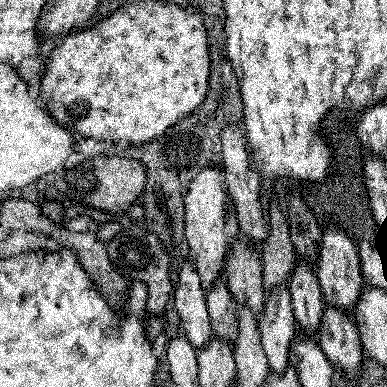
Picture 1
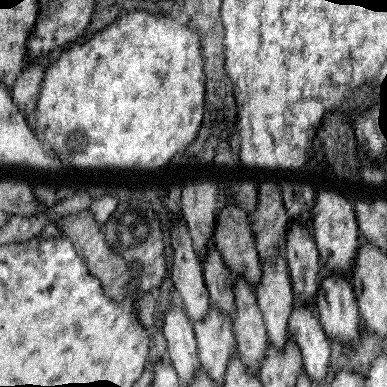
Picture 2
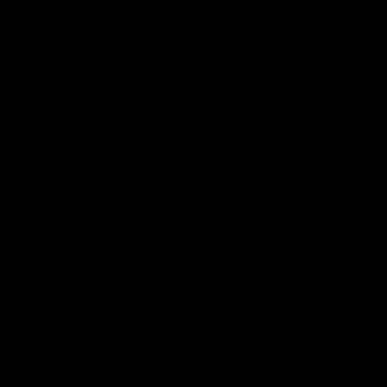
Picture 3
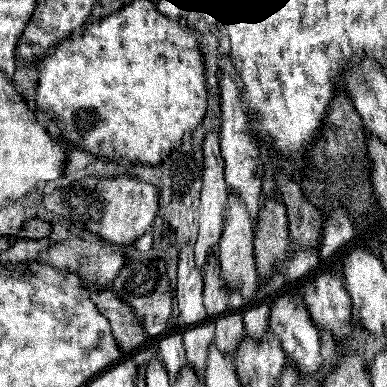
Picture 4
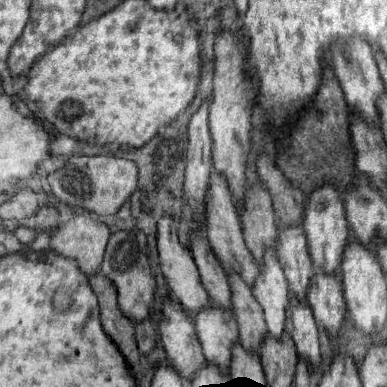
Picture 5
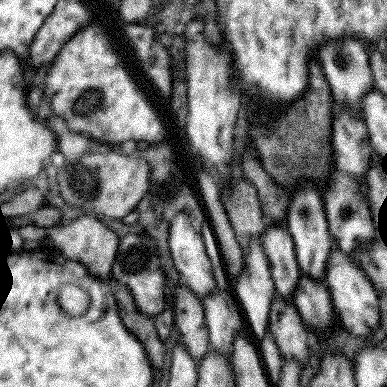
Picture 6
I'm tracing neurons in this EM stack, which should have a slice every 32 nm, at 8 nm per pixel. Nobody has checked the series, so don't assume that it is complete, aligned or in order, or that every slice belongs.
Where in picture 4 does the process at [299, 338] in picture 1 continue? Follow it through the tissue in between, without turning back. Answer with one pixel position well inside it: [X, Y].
[289, 318]

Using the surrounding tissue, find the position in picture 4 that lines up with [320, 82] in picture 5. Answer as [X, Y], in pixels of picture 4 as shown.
[328, 96]

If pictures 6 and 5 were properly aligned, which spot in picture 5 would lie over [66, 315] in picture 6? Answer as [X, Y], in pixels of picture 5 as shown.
[53, 314]

